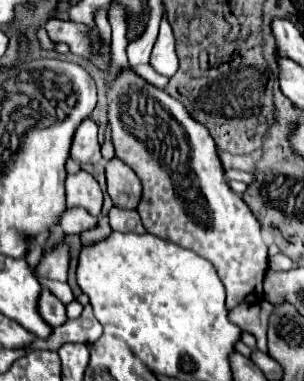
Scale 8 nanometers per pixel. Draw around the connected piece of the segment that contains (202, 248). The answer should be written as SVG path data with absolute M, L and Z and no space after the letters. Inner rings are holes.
M50 19L46 23L46 33L52 41L66 43L74 55L90 59L106 75L110 101L108 119L112 125L116 157L132 167L142 183L142 197L136 211L142 217L144 229L208 259L226 287L226 309L234 309L246 299L254 301L254 295L260 295L262 299L268 247L262 241L260 223L256 223L256 217L250 213L242 197L228 187L208 129L190 119L184 105L174 97L148 85L130 69L112 79L108 73L110 47L102 43L102 55L94 57L86 39L86 33L92 33L92 29L86 25Z

